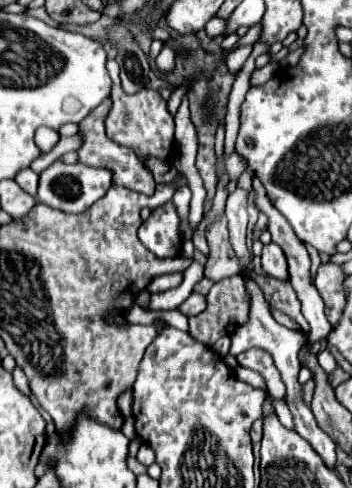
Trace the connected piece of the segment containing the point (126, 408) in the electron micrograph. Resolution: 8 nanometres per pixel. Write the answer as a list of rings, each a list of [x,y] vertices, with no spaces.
[[[124,391],[118,397],[118,409],[124,418],[132,415],[132,391]]]

